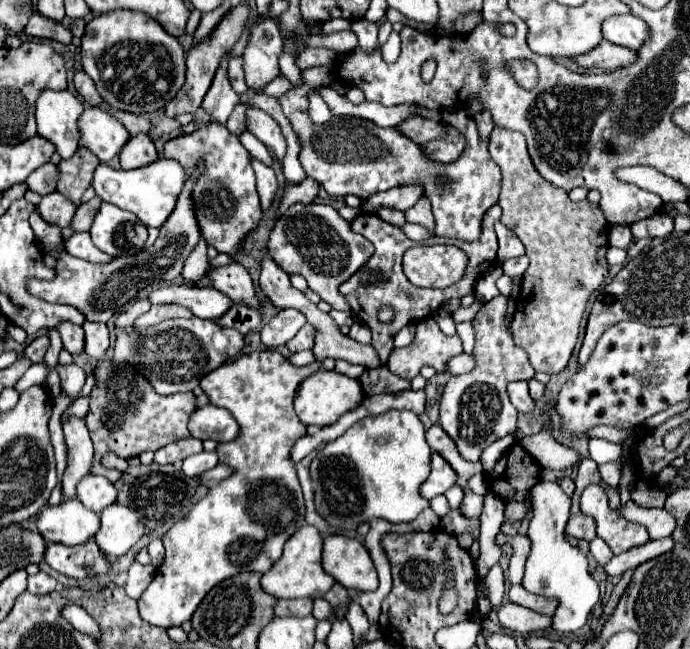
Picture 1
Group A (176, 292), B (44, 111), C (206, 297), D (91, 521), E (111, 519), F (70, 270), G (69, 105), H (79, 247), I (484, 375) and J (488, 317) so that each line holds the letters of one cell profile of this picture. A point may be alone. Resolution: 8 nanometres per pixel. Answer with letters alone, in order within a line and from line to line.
A C
B G
D
E
F
H
I J

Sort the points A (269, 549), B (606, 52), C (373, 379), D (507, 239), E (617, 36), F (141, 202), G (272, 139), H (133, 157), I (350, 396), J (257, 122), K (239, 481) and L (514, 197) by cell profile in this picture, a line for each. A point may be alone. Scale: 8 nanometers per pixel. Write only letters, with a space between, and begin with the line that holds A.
A K
B
C
D
E
F
G J
H
I
L

